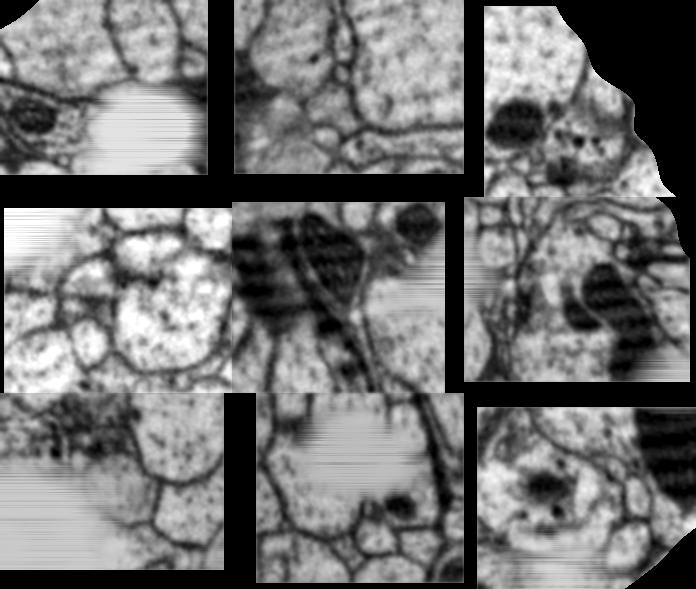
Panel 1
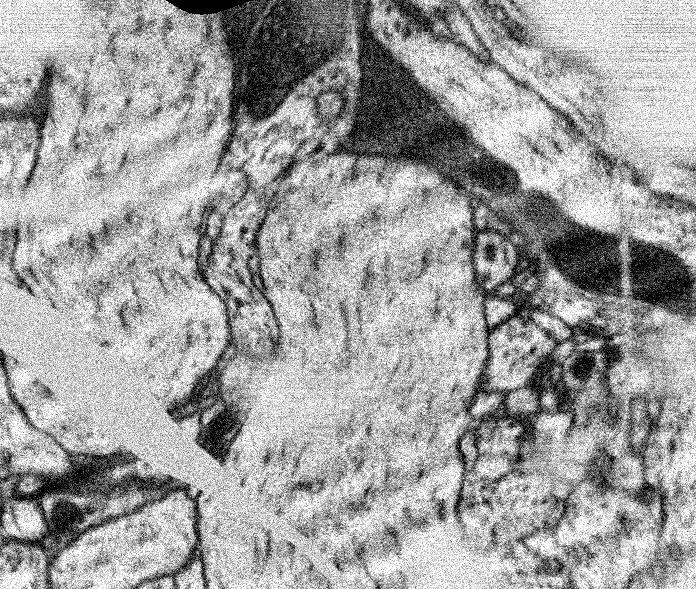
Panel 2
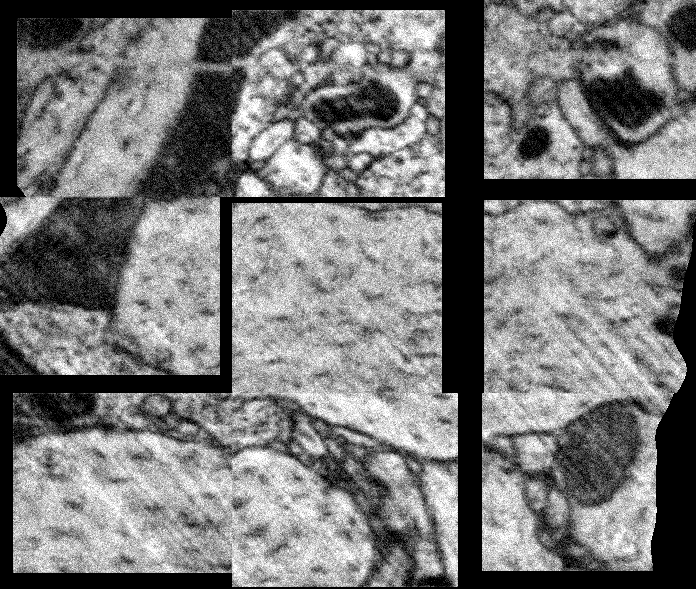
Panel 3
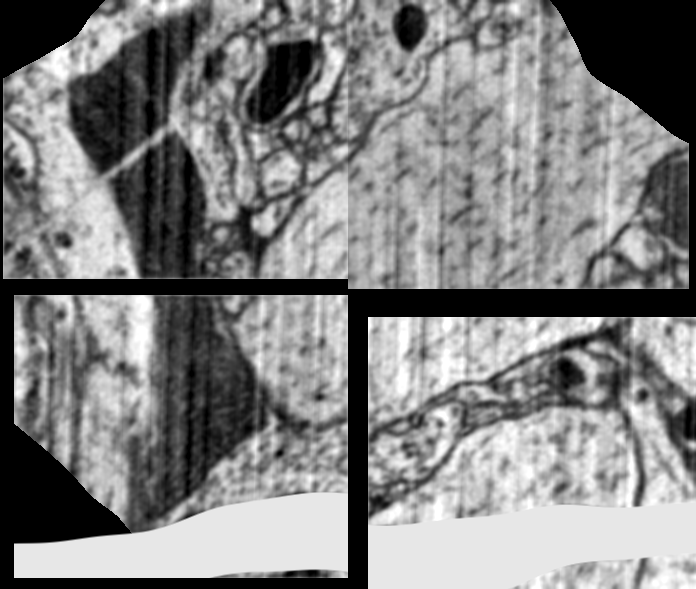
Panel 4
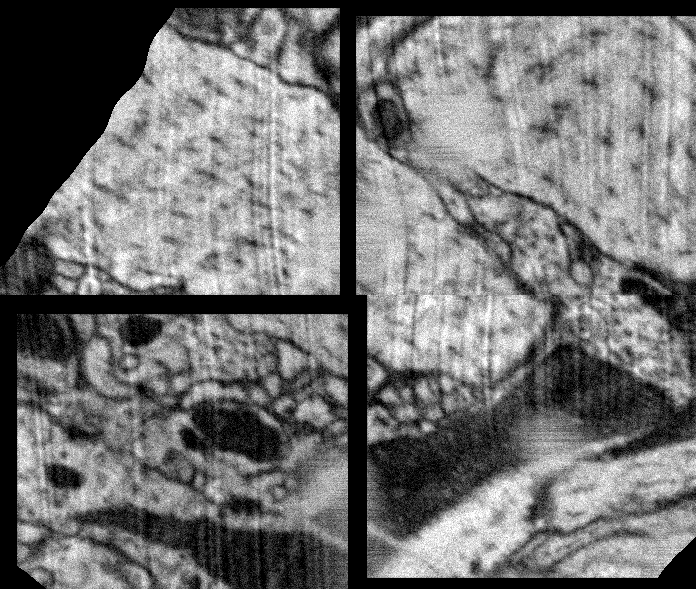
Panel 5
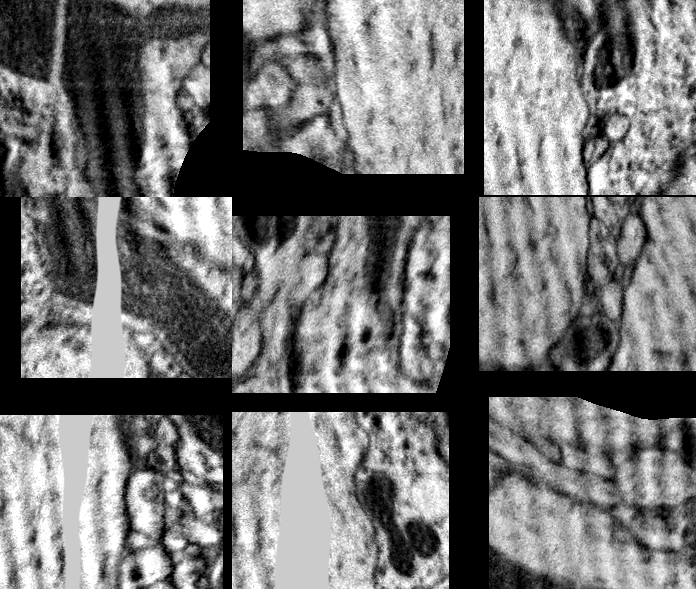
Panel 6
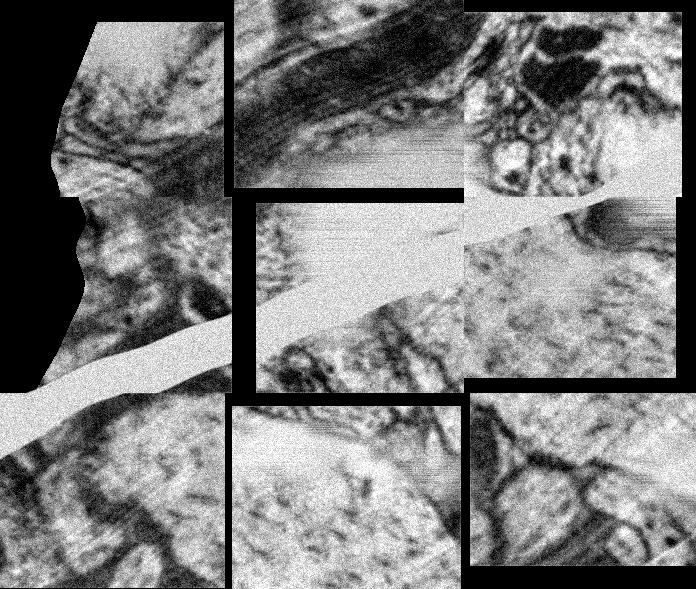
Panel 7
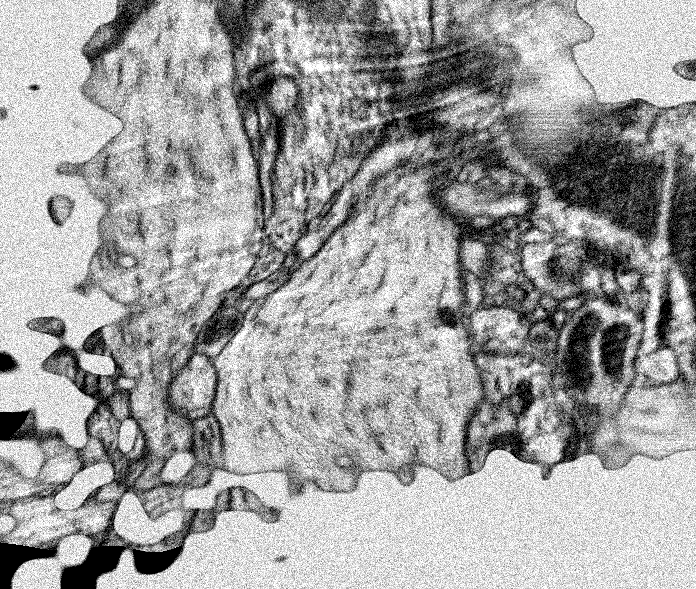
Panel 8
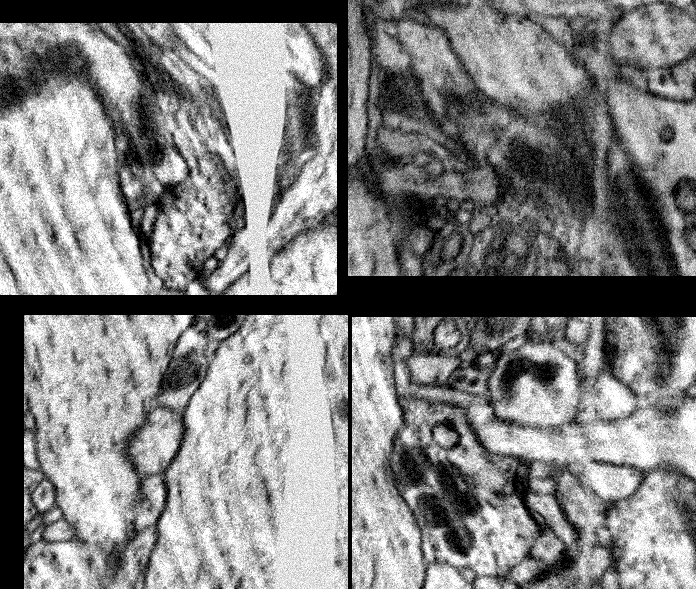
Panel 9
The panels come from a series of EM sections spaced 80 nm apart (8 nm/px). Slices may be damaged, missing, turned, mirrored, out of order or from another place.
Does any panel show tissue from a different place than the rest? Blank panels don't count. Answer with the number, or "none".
1

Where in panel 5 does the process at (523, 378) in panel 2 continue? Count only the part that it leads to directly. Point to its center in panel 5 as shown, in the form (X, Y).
(315, 413)

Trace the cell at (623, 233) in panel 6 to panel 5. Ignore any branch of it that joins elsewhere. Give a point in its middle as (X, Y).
(455, 202)

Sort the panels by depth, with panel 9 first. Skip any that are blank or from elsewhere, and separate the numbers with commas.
9, 8, 7, 6, 5, 4, 3, 2

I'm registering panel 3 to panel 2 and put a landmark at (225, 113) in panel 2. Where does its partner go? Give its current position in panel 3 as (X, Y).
(77, 432)

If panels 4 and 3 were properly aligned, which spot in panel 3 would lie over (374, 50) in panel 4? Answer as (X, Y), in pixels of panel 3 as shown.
(493, 133)

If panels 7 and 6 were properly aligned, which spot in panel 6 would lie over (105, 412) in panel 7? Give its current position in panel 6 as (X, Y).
(537, 1)

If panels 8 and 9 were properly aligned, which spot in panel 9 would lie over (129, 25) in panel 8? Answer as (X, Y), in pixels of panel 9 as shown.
(2, 92)

